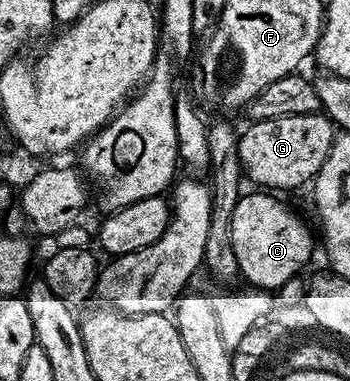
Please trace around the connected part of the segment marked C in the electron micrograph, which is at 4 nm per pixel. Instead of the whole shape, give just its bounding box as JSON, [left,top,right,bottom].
[230,189,312,293]

